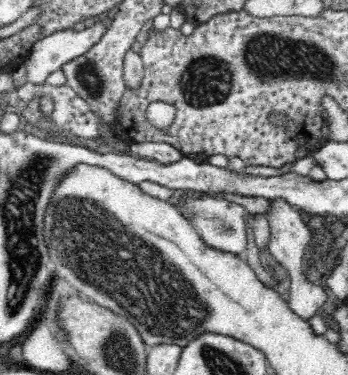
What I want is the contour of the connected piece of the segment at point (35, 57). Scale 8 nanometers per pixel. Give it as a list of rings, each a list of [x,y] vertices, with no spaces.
[[[102,16],[100,21],[81,32],[61,29],[36,40],[23,62],[29,73],[29,82],[45,84],[48,74],[62,64],[83,56],[99,42],[107,24],[108,17]]]

